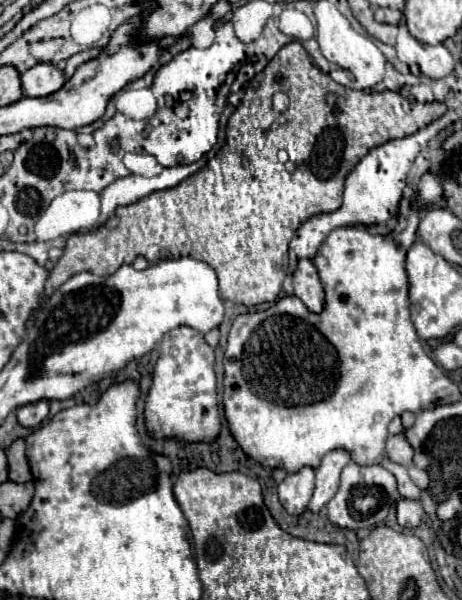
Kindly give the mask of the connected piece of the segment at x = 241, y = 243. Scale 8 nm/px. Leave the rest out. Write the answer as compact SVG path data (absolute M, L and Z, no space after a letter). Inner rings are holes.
M292 41L284 45L276 53L276 57L268 63L268 67L254 79L254 87L250 85L246 89L242 105L228 119L224 147L198 173L190 175L188 179L184 179L172 189L154 191L132 205L124 205L122 217L118 213L96 231L74 233L68 237L64 255L54 265L46 281L48 293L44 293L44 299L50 297L50 293L56 291L56 287L66 283L72 275L80 271L90 271L94 275L112 275L122 263L132 263L138 255L142 255L146 257L148 263L158 263L160 259L180 259L180 257L192 257L204 261L218 275L222 299L242 303L246 307L272 303L278 299L282 291L282 281L288 271L288 243L296 233L296 229L308 217L316 213L336 211L342 205L342 189L344 189L346 175L354 169L354 165L362 157L366 157L366 153L372 147L384 145L390 139L402 139L414 135L428 123L440 119L444 111L446 105L436 101L424 105L412 101L412 111L410 111L410 101L404 99L400 93L392 93L392 91L366 93L366 91L346 89L336 81L332 81L328 73L322 73L310 61L310 55L304 51L304 47L298 41ZM278 75L288 77L284 89L288 89L292 97L292 105L290 111L286 113L286 119L292 121L284 121L282 115L278 115L272 109L274 89L270 83ZM328 91L336 93L340 101L328 105L324 101L324 95ZM278 149L288 151L288 155L296 163L294 173L288 173L280 165L276 157Z

